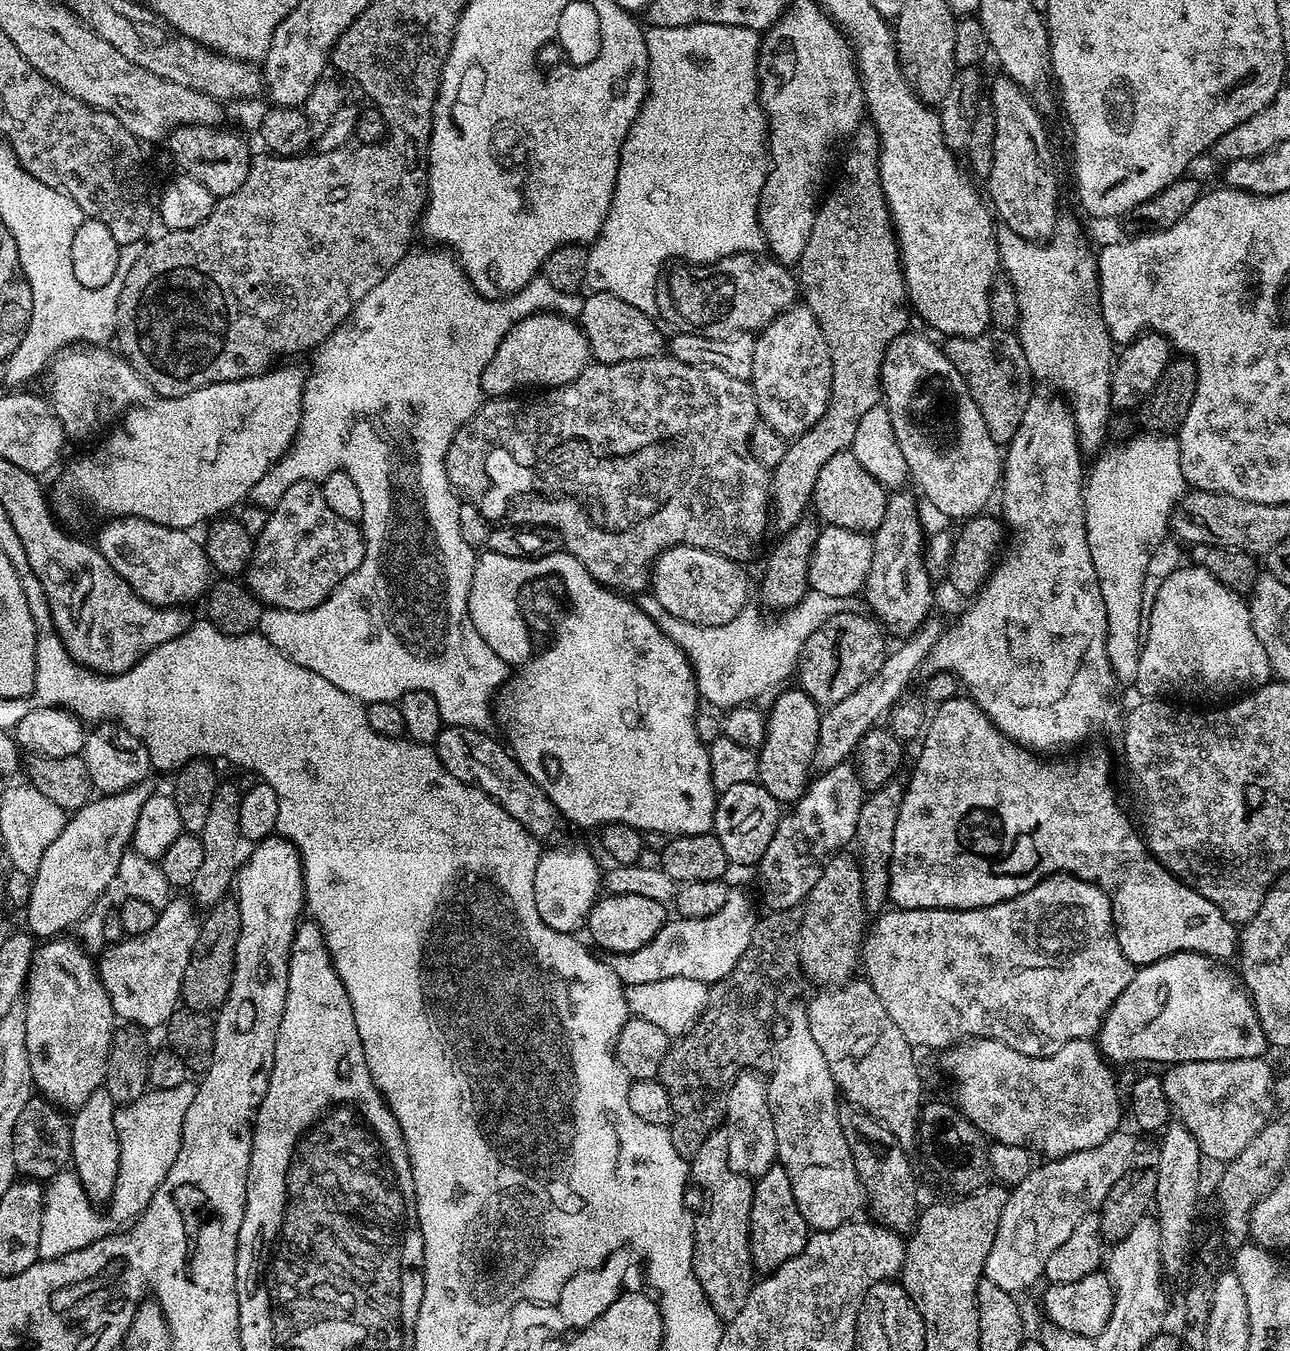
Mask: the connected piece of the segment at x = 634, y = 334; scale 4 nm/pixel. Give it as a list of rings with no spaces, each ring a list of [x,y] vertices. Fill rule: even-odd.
[[[593,292],[585,295],[578,323],[588,339],[592,360],[598,364],[649,360],[651,356],[659,356],[665,351],[664,336],[660,333],[661,325],[642,310],[630,306],[630,302],[614,298],[614,294]]]

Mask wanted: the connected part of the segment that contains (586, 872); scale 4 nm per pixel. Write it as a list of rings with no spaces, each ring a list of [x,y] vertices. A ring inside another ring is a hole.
[[[554,850],[541,851],[534,870],[534,906],[538,910],[538,918],[542,918],[550,930],[575,933],[576,927],[587,921],[588,912],[602,888],[602,868],[594,860],[563,860]]]

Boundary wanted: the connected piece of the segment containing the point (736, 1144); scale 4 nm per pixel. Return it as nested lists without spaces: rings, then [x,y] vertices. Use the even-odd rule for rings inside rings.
[[[745,1070],[736,1077],[736,1080],[726,1090],[722,1100],[722,1108],[726,1113],[726,1125],[728,1131],[728,1165],[749,1178],[758,1178],[770,1170],[770,1166],[777,1163],[776,1139],[774,1138],[774,1122],[770,1118],[770,1106],[768,1105],[768,1085],[763,1075],[752,1070]]]

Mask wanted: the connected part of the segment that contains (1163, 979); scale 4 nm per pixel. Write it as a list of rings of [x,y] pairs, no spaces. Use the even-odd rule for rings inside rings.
[[[1179,952],[1173,956],[1162,958],[1153,964],[1137,967],[1130,978],[1130,986],[1126,986],[1126,990],[1122,990],[1122,994],[1118,994],[1118,998],[1104,1016],[1104,1021],[1100,1023],[1098,1047],[1104,1053],[1109,1065],[1117,1066],[1116,1064],[1124,1064],[1127,1060],[1149,1060],[1152,1064],[1171,1066],[1185,1064],[1186,1062],[1202,1062],[1203,1060],[1237,1060],[1238,1058],[1264,1056],[1269,1051],[1270,1045],[1262,1030],[1262,1022],[1258,1022],[1258,1014],[1252,1005],[1252,995],[1244,987],[1244,982],[1239,975],[1233,969],[1231,972],[1228,967],[1227,963],[1210,956],[1204,956],[1200,952]]]

